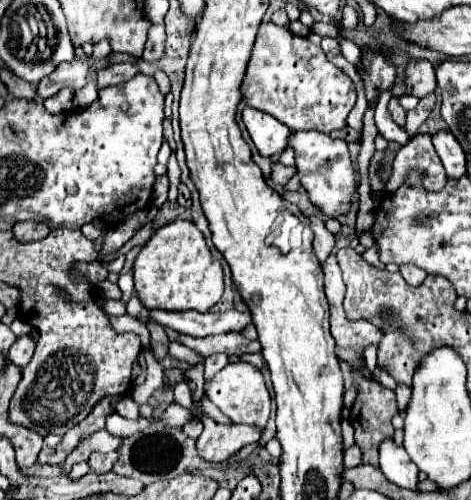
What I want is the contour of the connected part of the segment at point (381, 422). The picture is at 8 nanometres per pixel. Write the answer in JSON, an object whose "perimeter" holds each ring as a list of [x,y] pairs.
{"perimeter":[[[352,372],[352,374],[354,374],[354,380],[360,384],[360,396],[352,406],[350,424],[356,430],[354,438],[356,438],[356,444],[360,446],[362,454],[364,454],[364,462],[372,464],[372,466],[378,466],[378,446],[384,438],[390,438],[394,434],[394,426],[392,426],[390,418],[394,414],[398,414],[396,396],[394,396],[392,390],[382,388],[378,382],[370,382],[370,380],[362,378],[362,374],[358,374],[358,372]]]}

